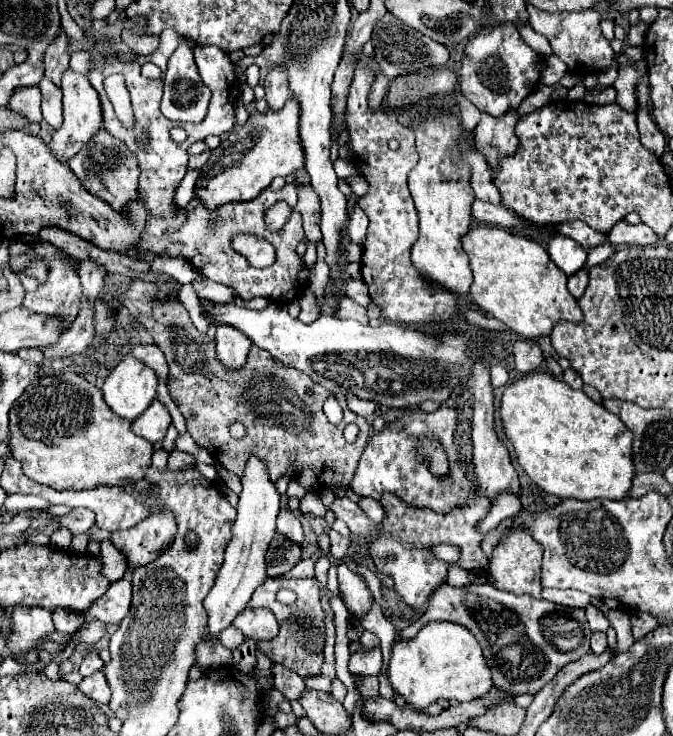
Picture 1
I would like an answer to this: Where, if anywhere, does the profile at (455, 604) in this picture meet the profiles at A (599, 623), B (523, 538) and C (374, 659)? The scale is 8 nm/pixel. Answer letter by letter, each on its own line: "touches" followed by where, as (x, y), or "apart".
A: touches (586, 620)
B: touches (512, 592)
C: apart

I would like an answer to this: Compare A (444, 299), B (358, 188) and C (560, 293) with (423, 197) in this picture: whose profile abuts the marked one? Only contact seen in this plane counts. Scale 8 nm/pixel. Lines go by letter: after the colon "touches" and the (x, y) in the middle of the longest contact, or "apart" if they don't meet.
A: touches (418, 228)
B: apart
C: touches (468, 260)

